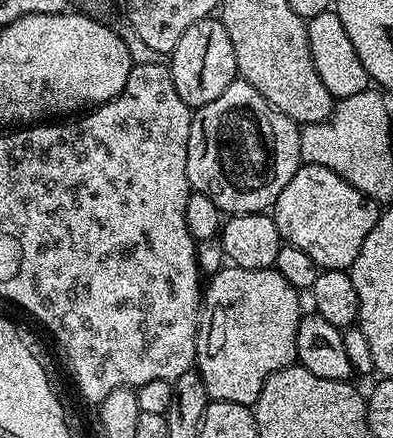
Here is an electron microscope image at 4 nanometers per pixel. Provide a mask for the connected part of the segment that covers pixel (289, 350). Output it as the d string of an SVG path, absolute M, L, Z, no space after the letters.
M226 264L205 283L204 306L207 311L210 309L210 315L208 315L207 318L205 315L204 318L204 329L201 331L200 341L198 342L196 369L199 376L204 380L204 388L210 399L216 402L231 402L232 404L253 407L254 401L260 396L260 388L264 388L264 380L268 380L268 376L272 372L282 370L297 359L296 332L298 331L298 325L304 313L304 307L302 307L302 302L298 298L301 298L300 291L292 284L288 284L288 280L284 280L284 276L280 276L280 272L273 268L268 270L245 270L239 266Z

